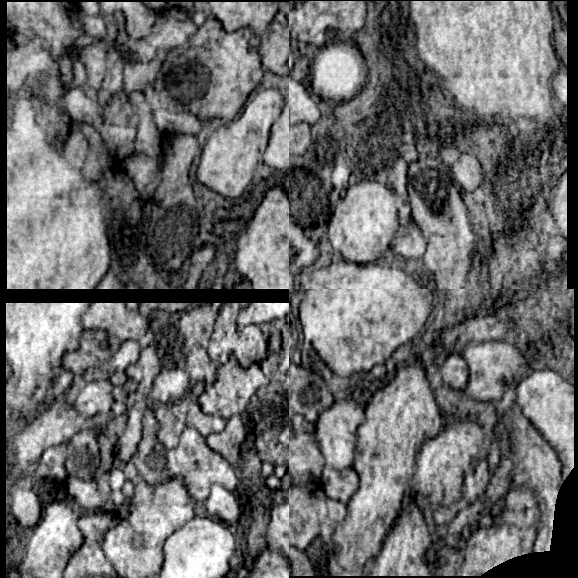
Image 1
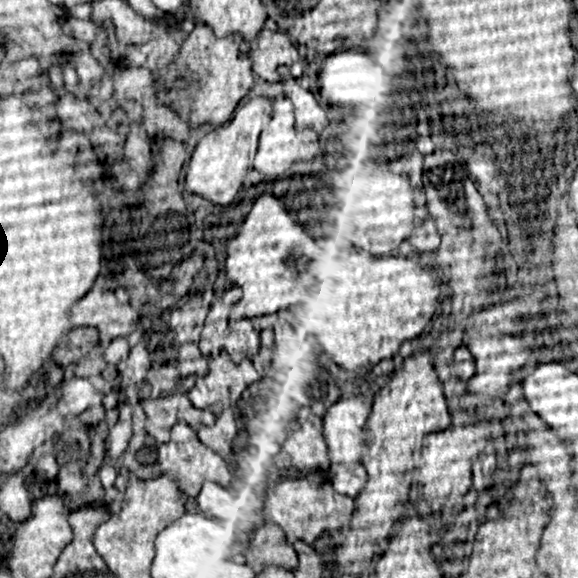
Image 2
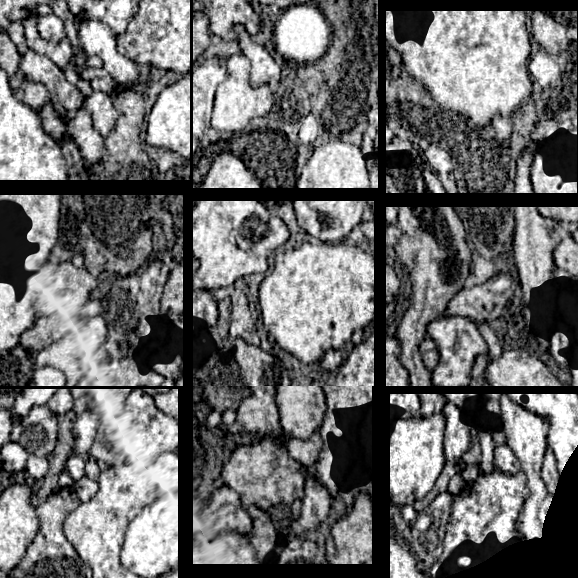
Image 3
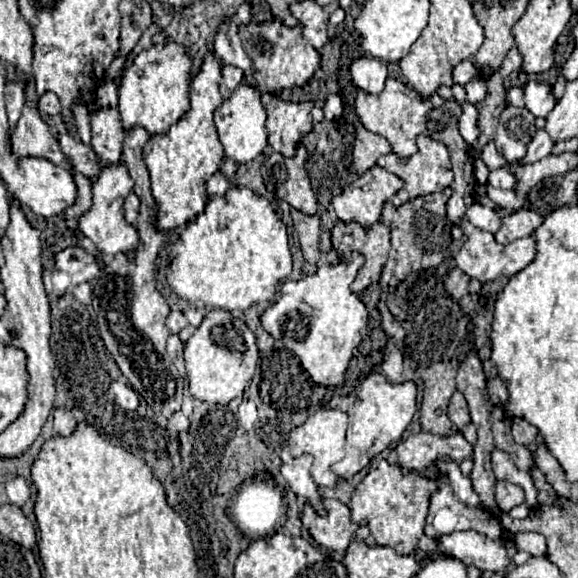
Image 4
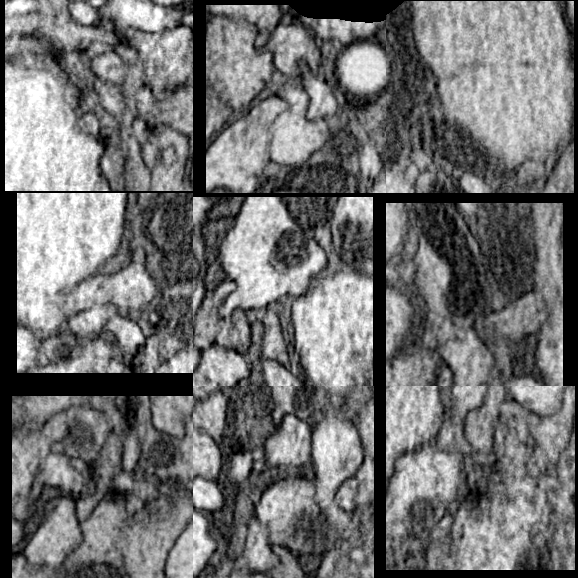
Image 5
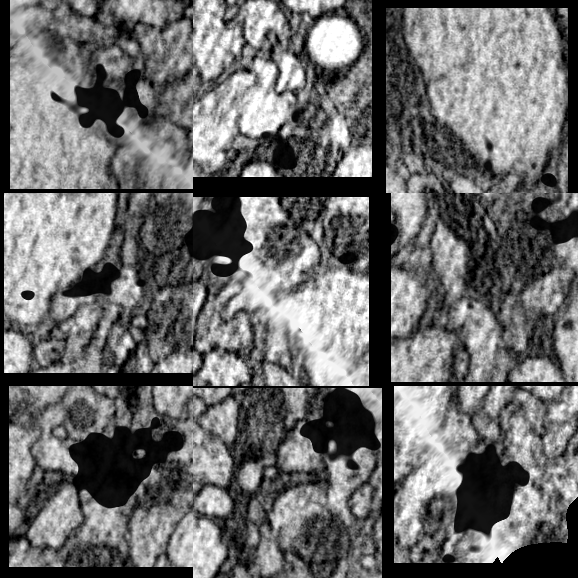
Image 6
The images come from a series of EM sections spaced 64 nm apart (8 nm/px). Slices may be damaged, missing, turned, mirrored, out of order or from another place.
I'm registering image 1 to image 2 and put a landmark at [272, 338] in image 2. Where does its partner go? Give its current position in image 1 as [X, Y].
[280, 342]

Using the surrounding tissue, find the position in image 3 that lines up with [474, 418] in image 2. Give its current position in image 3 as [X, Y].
[445, 403]

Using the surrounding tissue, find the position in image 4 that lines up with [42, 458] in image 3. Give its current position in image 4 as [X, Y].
[510, 100]

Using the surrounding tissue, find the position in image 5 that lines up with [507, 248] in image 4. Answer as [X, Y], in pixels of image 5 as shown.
[105, 300]

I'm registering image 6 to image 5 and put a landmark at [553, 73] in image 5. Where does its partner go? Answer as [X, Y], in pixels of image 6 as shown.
[543, 74]

